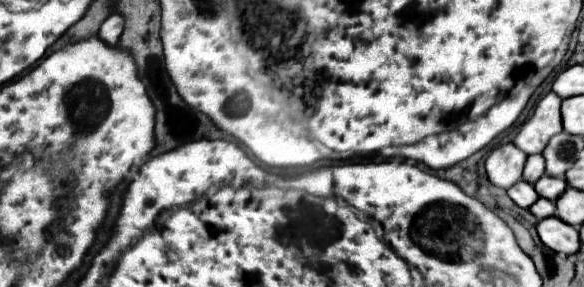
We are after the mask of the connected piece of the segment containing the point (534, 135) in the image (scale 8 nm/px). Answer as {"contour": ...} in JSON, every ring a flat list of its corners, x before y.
{"contour":[[549,92,539,100,533,116,513,138,513,144,525,154,541,154,549,138,559,132,563,132,561,98,555,96,555,92]]}

